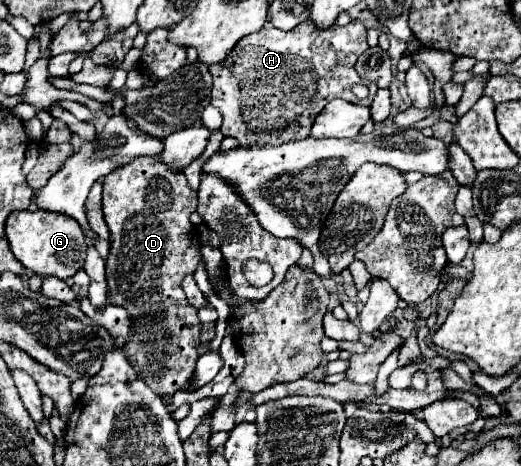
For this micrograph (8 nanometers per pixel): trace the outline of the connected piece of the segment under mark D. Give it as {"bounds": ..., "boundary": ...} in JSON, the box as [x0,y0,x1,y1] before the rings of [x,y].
{"bounds":[103,158,203,398],"boundary":[[[139,158],[129,162],[127,166],[121,166],[117,170],[113,170],[109,176],[105,176],[103,182],[103,216],[105,216],[105,224],[111,232],[111,248],[109,248],[109,258],[107,258],[107,286],[109,286],[109,302],[115,306],[125,306],[129,312],[129,318],[133,320],[133,336],[129,342],[125,342],[125,354],[129,356],[129,362],[133,364],[133,368],[137,368],[137,376],[141,376],[145,380],[145,384],[149,384],[149,388],[153,388],[153,392],[157,392],[157,396],[165,398],[165,396],[173,396],[175,392],[181,390],[189,390],[191,382],[193,382],[193,374],[195,374],[195,364],[199,360],[199,334],[201,334],[201,322],[197,318],[197,308],[193,308],[187,302],[187,296],[181,288],[181,282],[187,274],[195,274],[199,262],[203,260],[201,256],[201,240],[197,238],[197,226],[191,224],[189,216],[197,210],[197,192],[187,184],[187,178],[183,172],[173,172],[169,168],[165,168],[165,164],[161,164],[159,160],[151,160],[151,158]]]}

